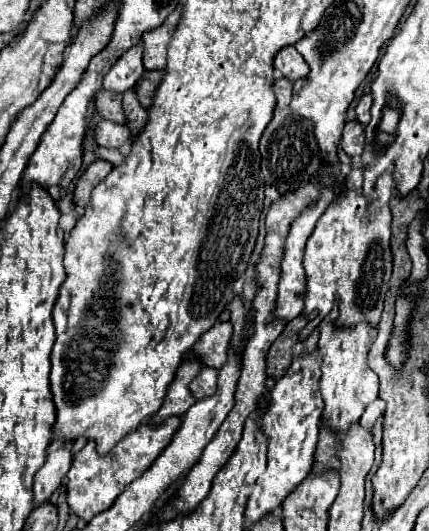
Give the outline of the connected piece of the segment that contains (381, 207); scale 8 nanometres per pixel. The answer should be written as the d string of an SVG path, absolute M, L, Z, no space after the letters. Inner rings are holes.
M352 159L352 173L346 177L346 195L342 195L342 203L330 203L306 243L306 295L302 315L314 311L318 311L318 315L306 323L306 327L298 333L298 339L306 339L310 335L310 329L316 329L320 319L324 319L332 311L336 297L340 315L334 323L338 327L350 329L356 323L370 323L372 327L376 327L380 323L394 265L390 249L390 197L392 179L390 171L386 171L376 181L376 201L370 205L362 195L362 165L358 159Z

